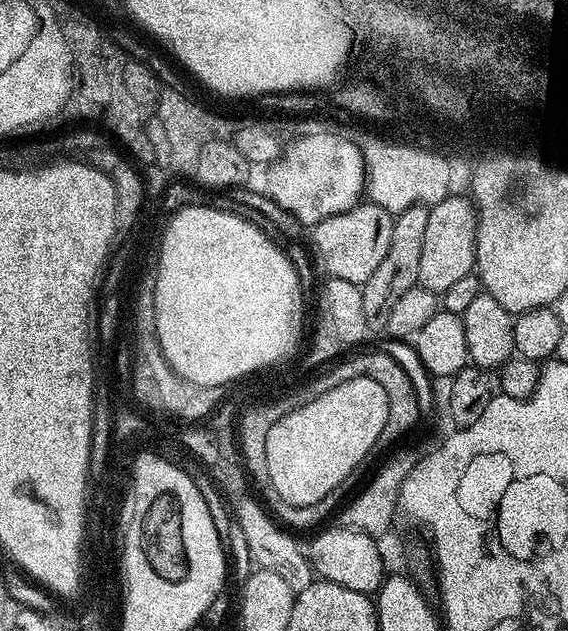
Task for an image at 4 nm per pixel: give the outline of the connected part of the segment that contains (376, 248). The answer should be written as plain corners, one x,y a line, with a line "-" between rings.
362,201
349,211
312,224
313,255
318,265
326,271
324,274
331,279
339,278
358,285
365,283
387,254
387,245
391,245
393,221
394,216
387,209

